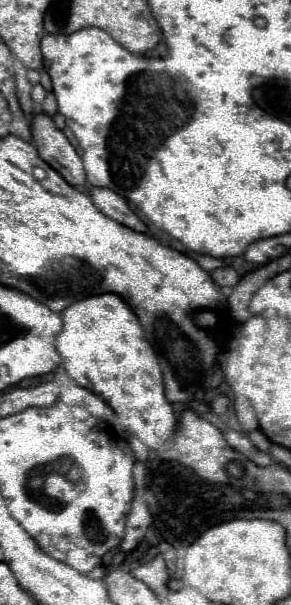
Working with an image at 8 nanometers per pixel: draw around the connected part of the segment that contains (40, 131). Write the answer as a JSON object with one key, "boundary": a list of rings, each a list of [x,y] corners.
{"boundary":[[[33,114],[31,130],[41,159],[49,163],[73,187],[85,187],[87,173],[83,161],[65,137],[65,133],[53,125],[53,119],[49,115]]]}

